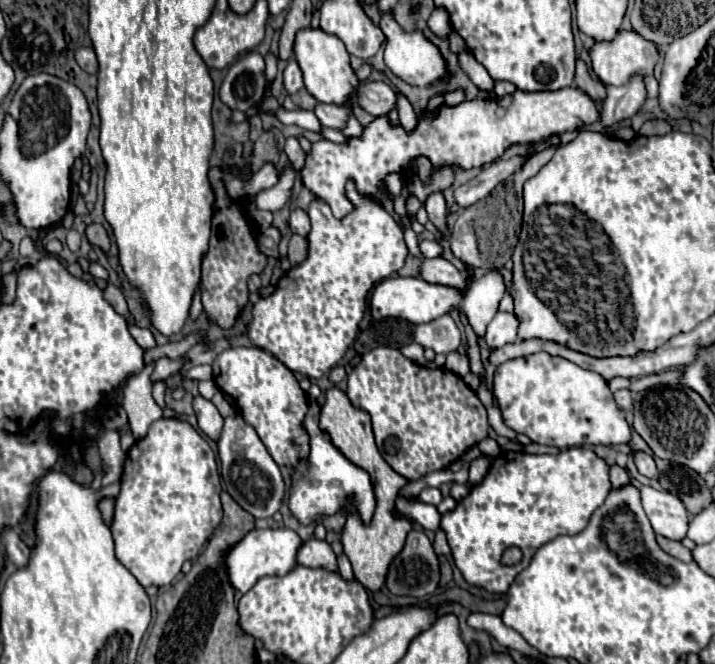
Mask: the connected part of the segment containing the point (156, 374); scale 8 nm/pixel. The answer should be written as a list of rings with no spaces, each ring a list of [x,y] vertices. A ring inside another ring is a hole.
[[[162,358],[160,362],[156,362],[155,364],[155,368],[151,375],[151,381],[165,380],[170,374],[178,372],[180,366],[182,366],[180,360],[168,360],[168,358]]]

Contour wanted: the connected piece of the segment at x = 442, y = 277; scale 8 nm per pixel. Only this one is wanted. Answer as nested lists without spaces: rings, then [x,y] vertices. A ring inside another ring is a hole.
[[[424,258],[420,264],[420,276],[432,284],[458,288],[458,292],[466,292],[468,284],[464,274],[446,258]]]

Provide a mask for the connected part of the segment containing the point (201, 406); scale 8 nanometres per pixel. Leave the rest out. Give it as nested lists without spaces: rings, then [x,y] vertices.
[[[196,396],[194,398],[194,412],[196,412],[196,416],[198,416],[198,426],[200,426],[200,430],[208,436],[208,438],[212,438],[212,440],[218,440],[218,436],[220,436],[220,432],[222,432],[222,416],[220,416],[220,412],[216,410],[216,406],[210,402],[210,400],[206,400],[206,398],[202,398],[202,396]]]

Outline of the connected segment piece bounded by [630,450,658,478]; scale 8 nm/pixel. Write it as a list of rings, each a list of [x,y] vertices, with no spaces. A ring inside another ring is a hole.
[[[632,450],[630,454],[632,454],[634,464],[636,464],[636,468],[638,468],[638,472],[640,472],[640,474],[644,474],[644,476],[648,476],[648,478],[656,478],[658,470],[656,470],[656,464],[654,464],[652,456],[642,454],[640,450]]]

